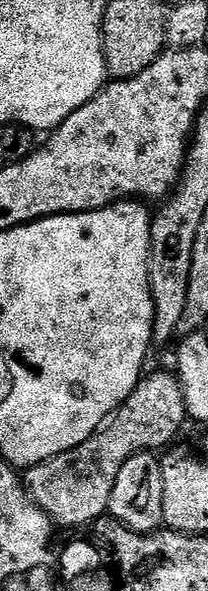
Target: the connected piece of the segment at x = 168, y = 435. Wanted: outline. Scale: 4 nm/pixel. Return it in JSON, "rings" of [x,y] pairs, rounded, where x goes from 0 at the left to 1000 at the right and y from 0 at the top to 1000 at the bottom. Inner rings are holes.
{"rings":[[[808,629],[697,635],[611,682],[457,738],[394,748],[394,755],[356,755],[356,761],[317,761],[317,768],[279,768],[255,778],[130,794],[135,836],[250,878],[255,888],[288,892],[293,887],[308,893],[457,888],[519,866],[529,836],[548,836],[548,816],[567,816],[567,795],[673,765],[803,760],[803,751],[861,734],[885,711],[904,709],[885,655],[861,641]]]}

